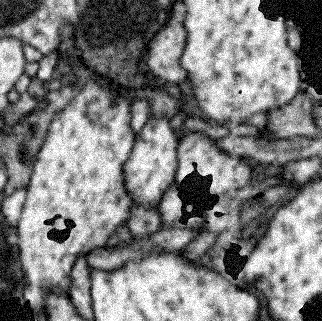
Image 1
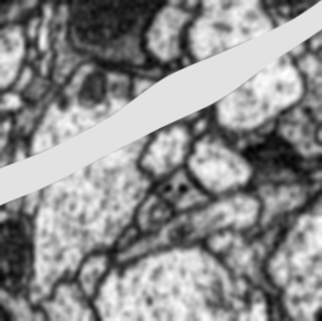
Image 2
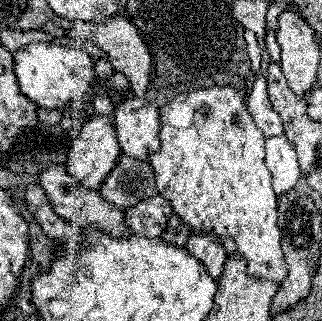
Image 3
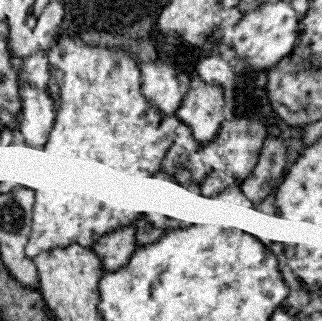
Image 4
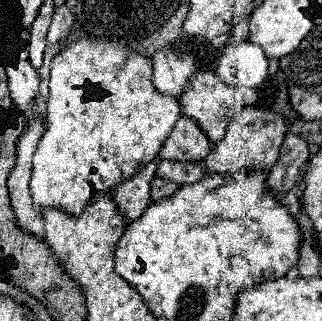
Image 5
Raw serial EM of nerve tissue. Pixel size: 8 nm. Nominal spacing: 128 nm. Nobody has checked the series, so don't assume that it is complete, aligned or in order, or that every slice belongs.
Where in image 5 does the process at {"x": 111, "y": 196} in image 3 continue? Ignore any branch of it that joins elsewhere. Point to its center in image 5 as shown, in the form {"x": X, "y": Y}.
{"x": 189, "y": 144}

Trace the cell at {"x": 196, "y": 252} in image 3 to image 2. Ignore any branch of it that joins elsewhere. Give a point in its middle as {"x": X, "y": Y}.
{"x": 95, "y": 269}

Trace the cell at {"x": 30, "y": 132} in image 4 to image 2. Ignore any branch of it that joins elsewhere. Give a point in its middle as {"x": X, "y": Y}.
{"x": 31, "y": 199}

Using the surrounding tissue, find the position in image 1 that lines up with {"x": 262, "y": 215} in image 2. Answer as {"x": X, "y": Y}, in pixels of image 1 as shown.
{"x": 257, "y": 205}

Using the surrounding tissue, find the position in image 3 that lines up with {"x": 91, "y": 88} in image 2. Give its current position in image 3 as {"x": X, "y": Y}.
{"x": 211, "y": 112}

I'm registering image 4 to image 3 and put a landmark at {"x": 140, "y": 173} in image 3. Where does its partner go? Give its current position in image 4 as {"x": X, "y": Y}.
{"x": 178, "y": 154}

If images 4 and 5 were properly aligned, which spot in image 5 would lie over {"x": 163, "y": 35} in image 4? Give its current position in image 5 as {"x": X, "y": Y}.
{"x": 173, "y": 42}

